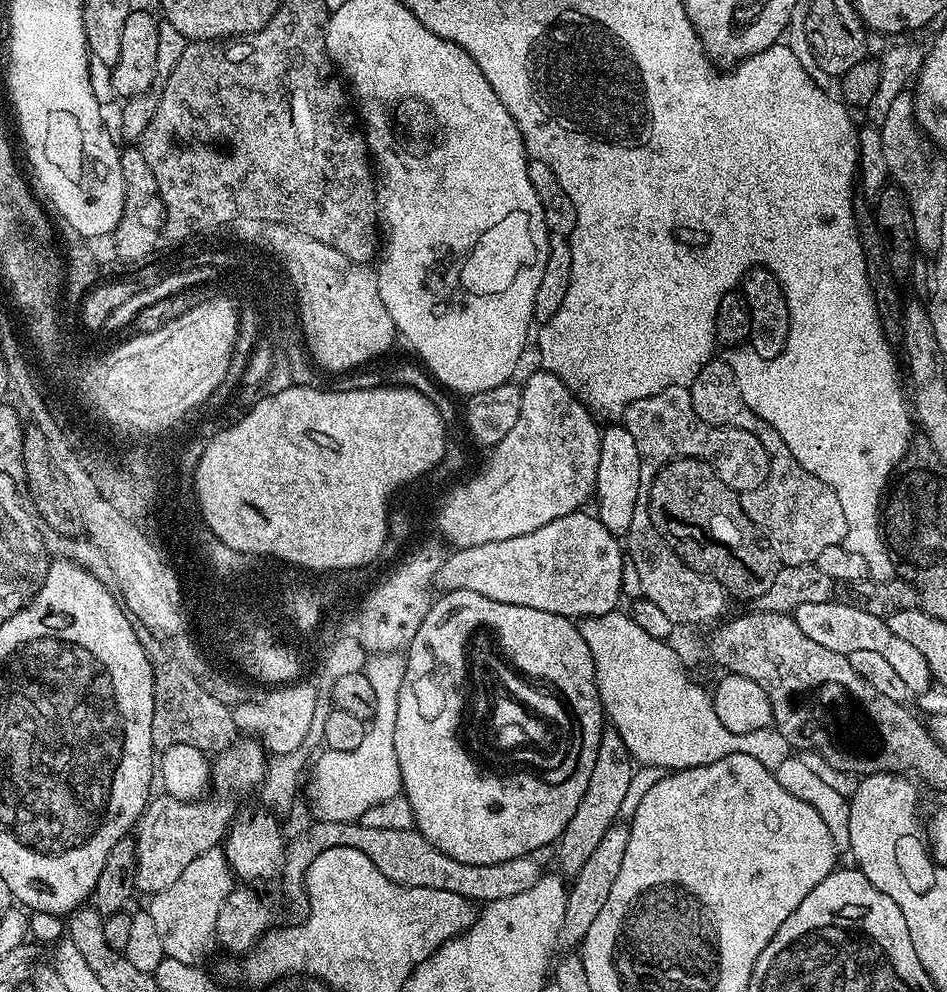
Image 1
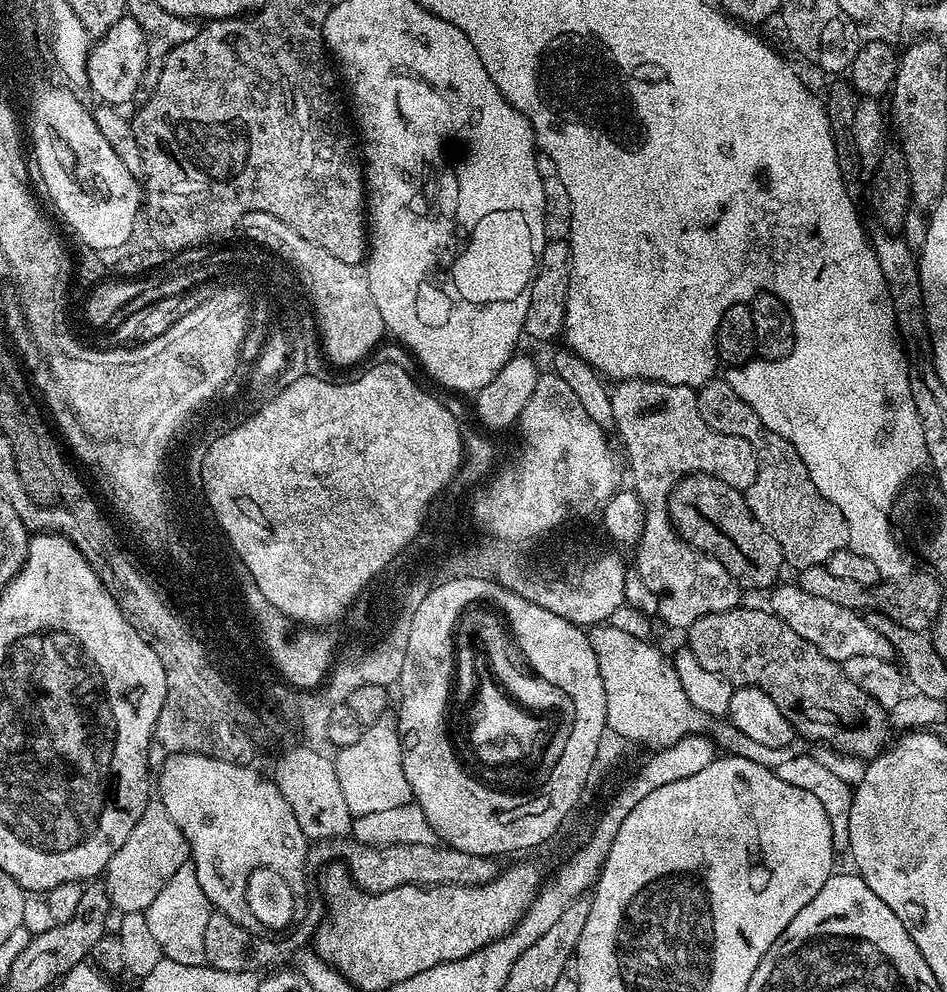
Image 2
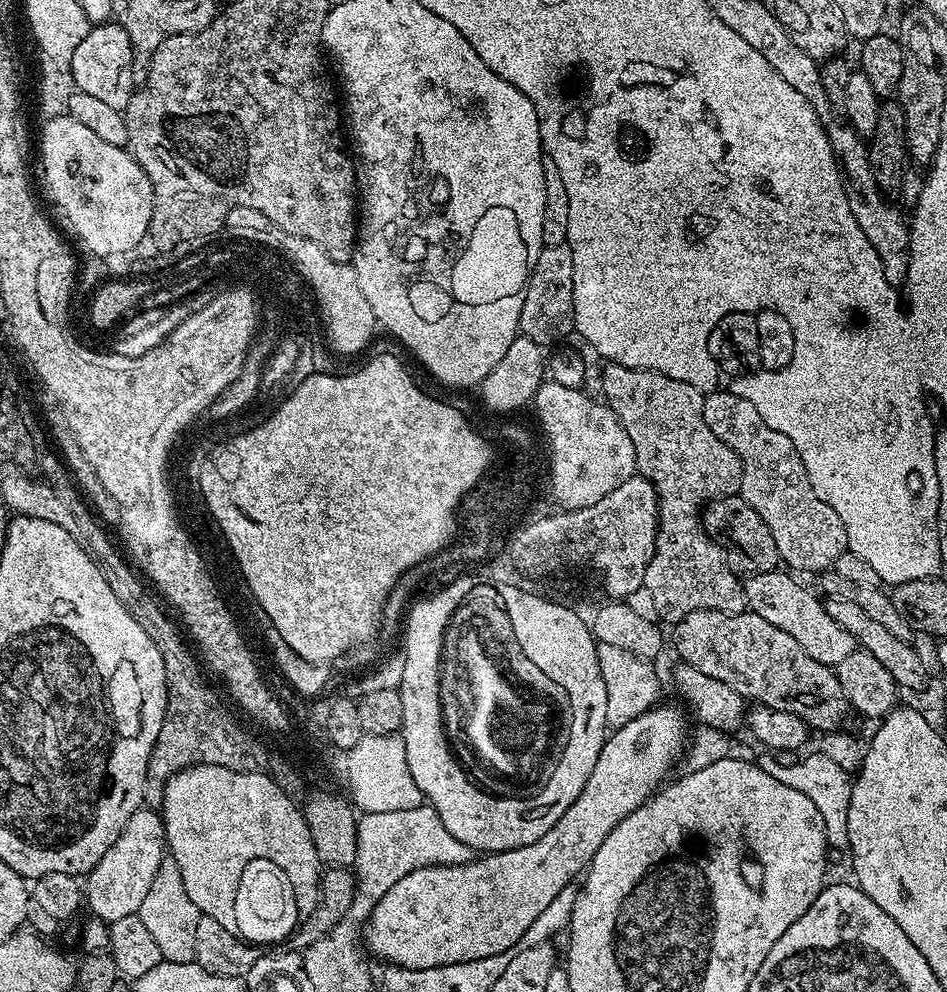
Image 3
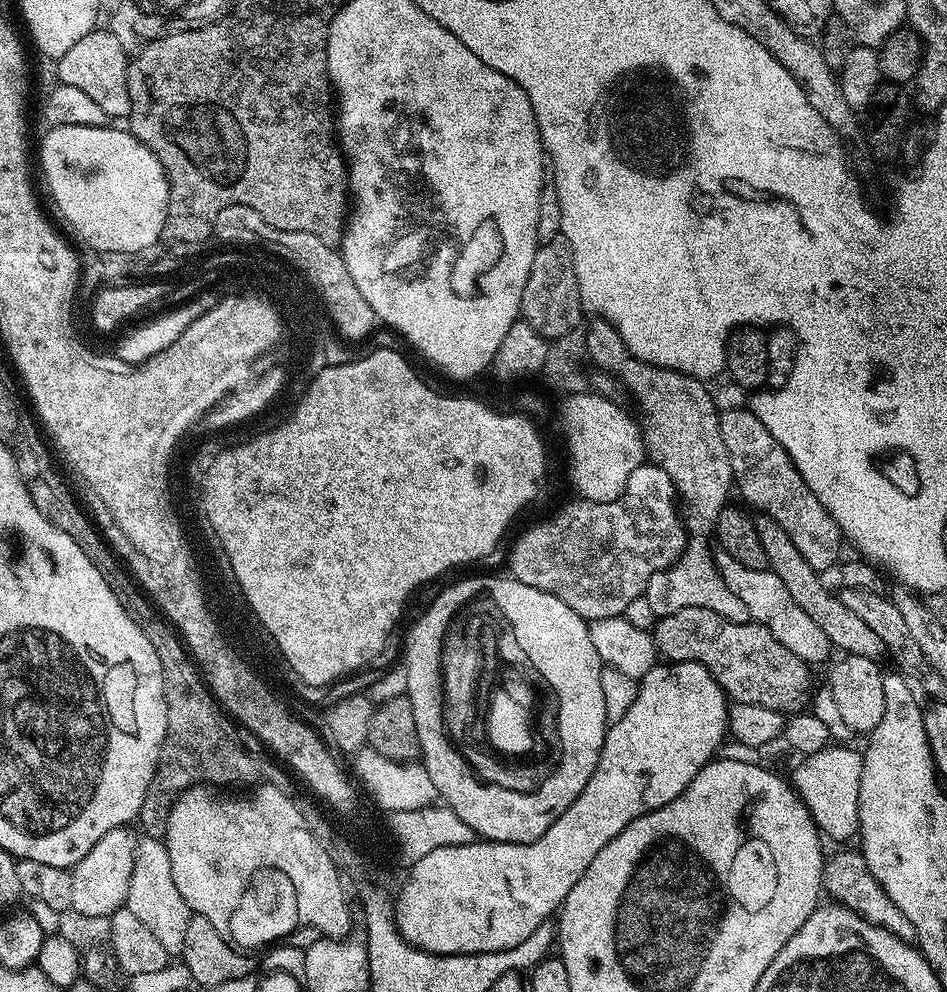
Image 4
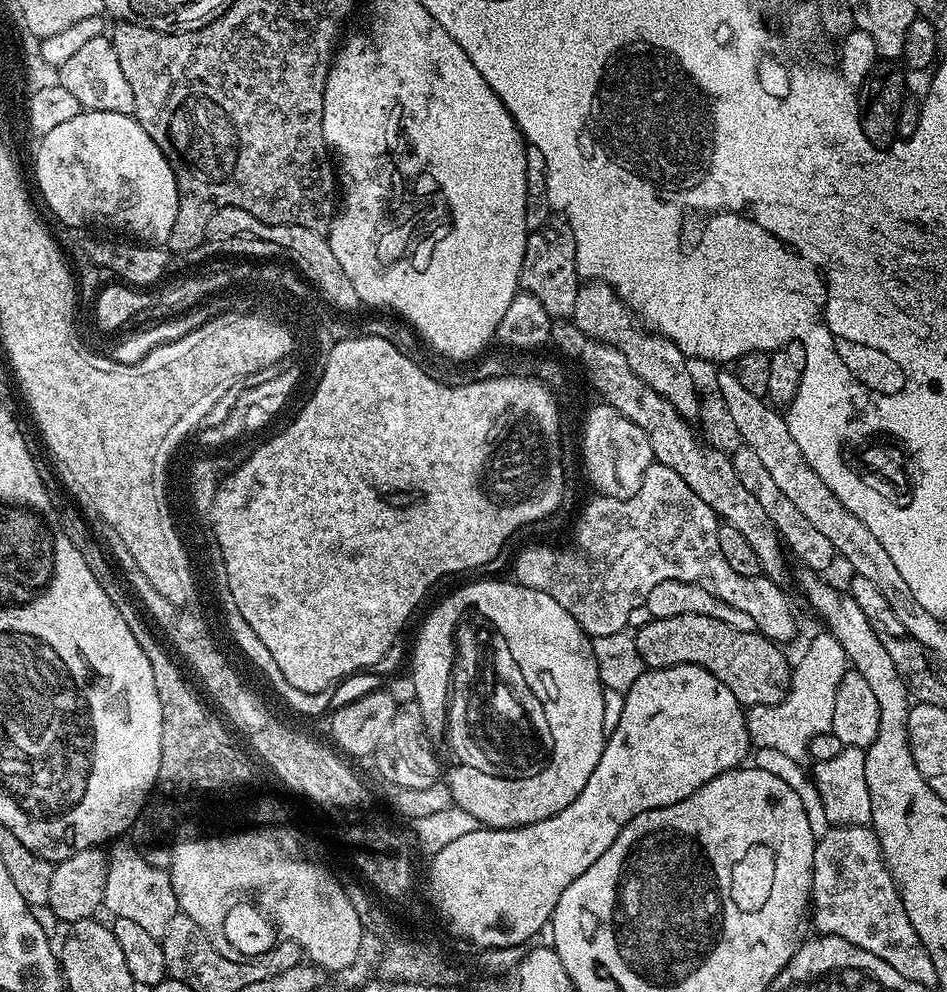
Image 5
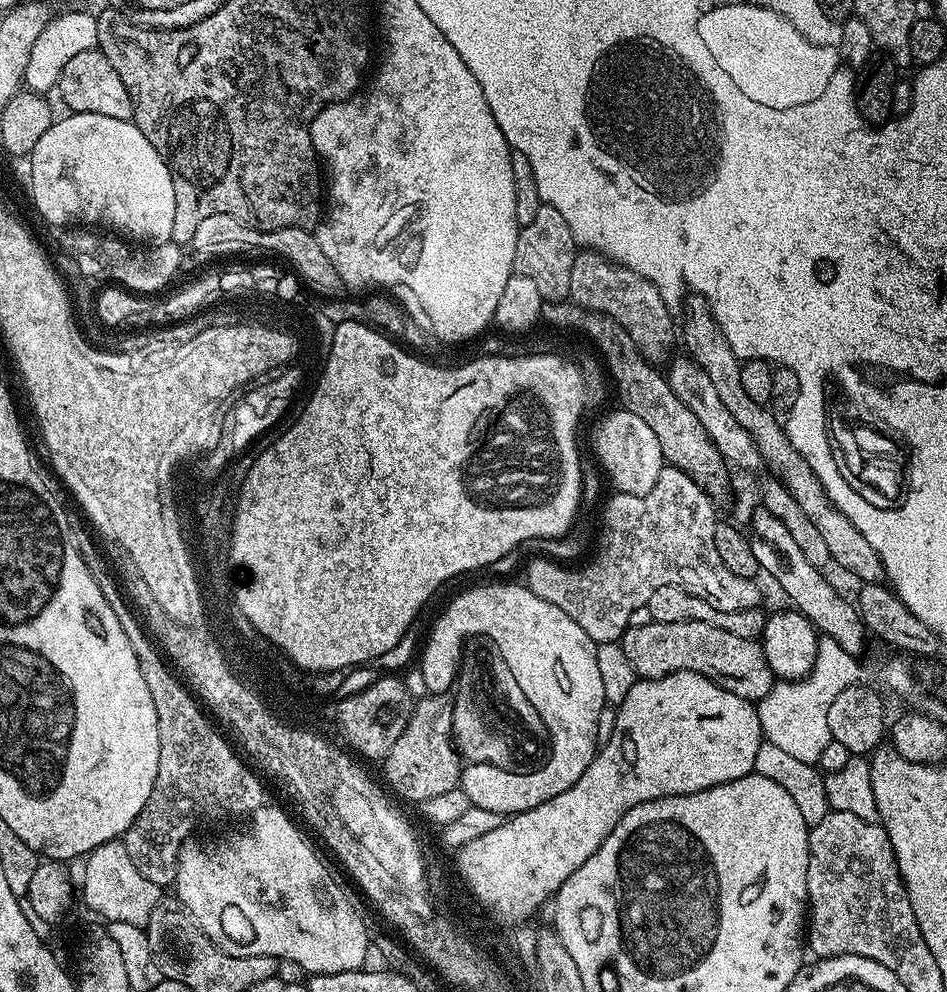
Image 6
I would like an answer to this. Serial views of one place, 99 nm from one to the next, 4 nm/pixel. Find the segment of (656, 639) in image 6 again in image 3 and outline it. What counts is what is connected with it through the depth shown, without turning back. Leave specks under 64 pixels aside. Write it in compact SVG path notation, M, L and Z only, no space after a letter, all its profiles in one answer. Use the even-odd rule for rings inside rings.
M695 610L676 622L674 630L676 652L683 663L694 666L694 670L702 670L702 674L710 674L710 678L718 678L718 682L726 682L730 690L756 704L764 704L774 710L792 708L792 714L798 714L798 718L808 716L808 723L820 716L820 712L816 712L816 700L828 700L828 696L832 696L840 684L840 679L829 665L810 658L810 654L806 654L806 650L802 650L802 646L798 646L798 642L786 634L786 630L778 630L778 626L766 622L766 618L751 610L740 613Z

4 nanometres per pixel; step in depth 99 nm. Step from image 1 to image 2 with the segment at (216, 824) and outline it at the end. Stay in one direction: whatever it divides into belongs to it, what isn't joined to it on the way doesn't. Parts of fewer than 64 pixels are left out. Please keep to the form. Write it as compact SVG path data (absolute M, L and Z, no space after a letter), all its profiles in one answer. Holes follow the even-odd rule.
M159 798L149 799L142 818L130 830L130 838L118 846L114 858L110 858L107 868L102 873L102 883L108 900L117 913L144 912L154 898L158 898L158 890L166 886L178 870L178 866L189 863L188 839L184 832L166 814L166 806Z

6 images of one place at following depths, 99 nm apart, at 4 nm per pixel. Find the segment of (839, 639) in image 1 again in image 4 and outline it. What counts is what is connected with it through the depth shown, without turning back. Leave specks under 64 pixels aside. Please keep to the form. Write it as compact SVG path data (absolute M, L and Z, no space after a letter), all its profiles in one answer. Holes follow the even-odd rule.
M723 550L717 551L714 559L716 569L726 582L726 586L730 586L730 590L734 590L734 595L743 601L751 619L757 624L766 626L766 630L770 630L770 634L774 634L774 638L778 638L778 642L782 642L782 646L790 650L790 654L798 654L798 658L802 658L809 666L820 664L827 658L830 645L826 634L822 634L822 629L806 615L806 610L802 610L802 606L798 606L798 602L790 598L790 590L786 590L778 574L770 570L763 572L750 570Z

